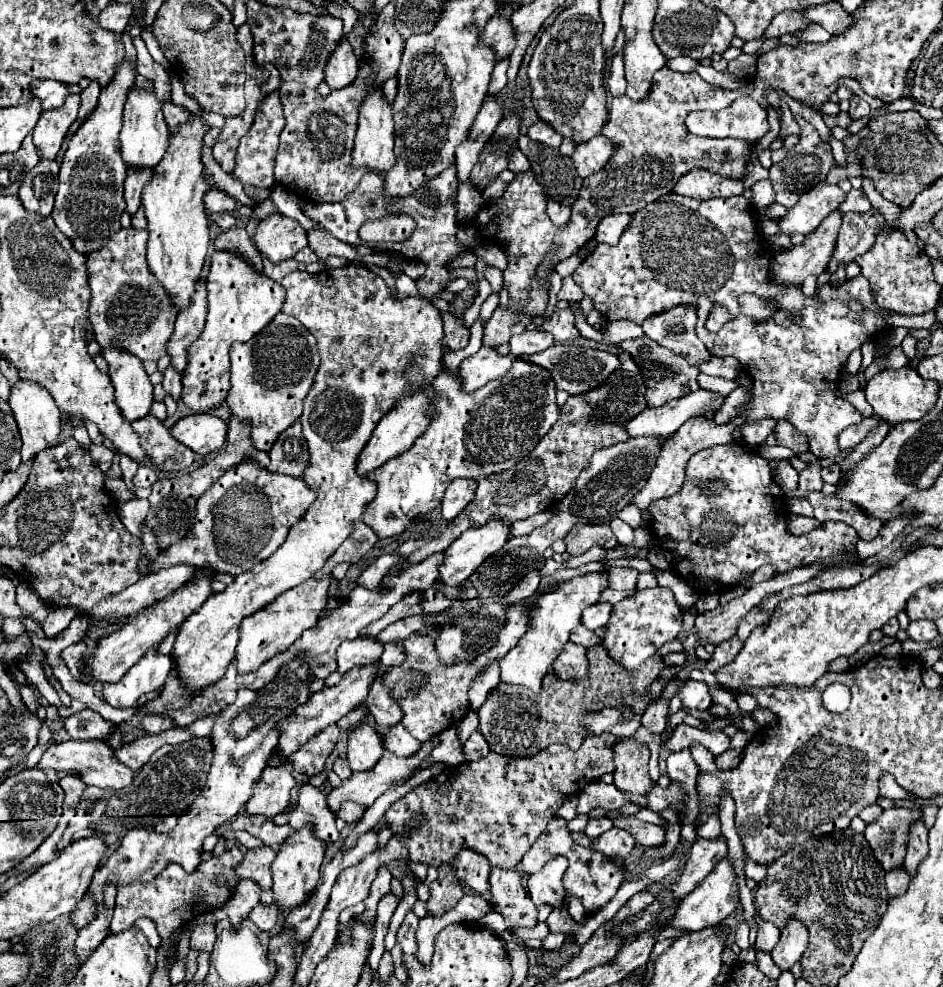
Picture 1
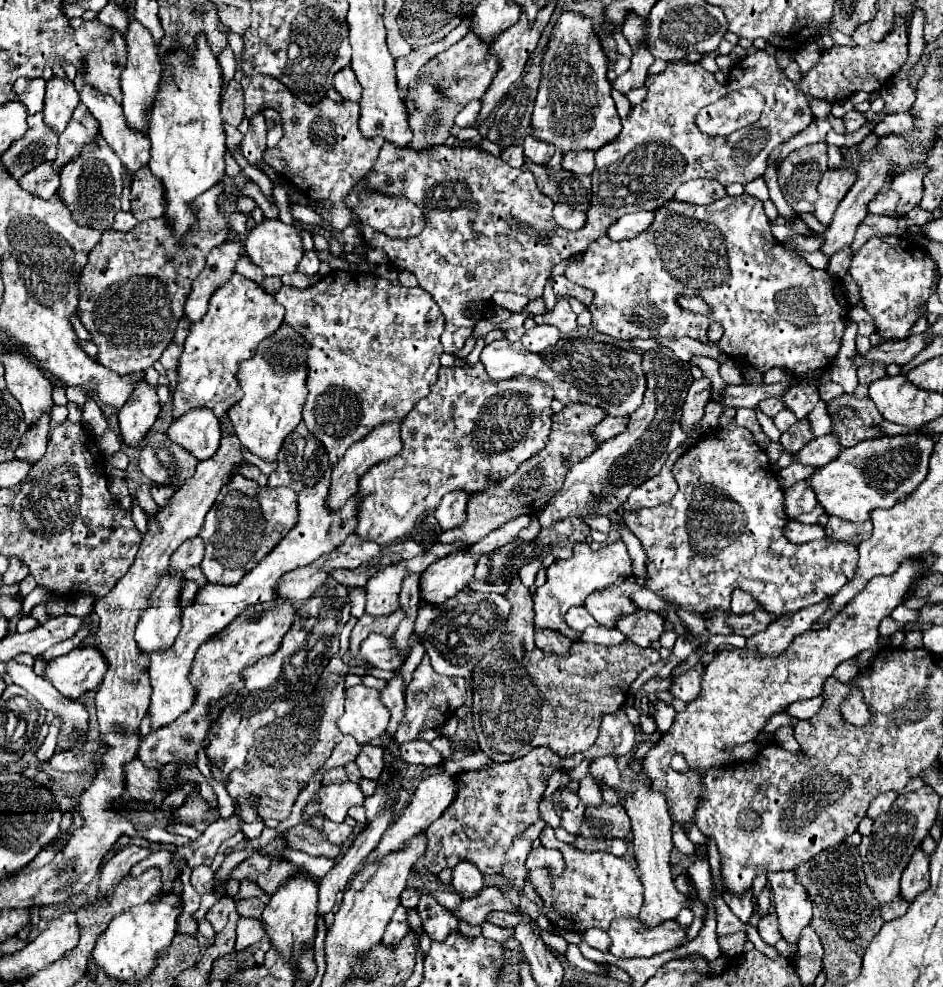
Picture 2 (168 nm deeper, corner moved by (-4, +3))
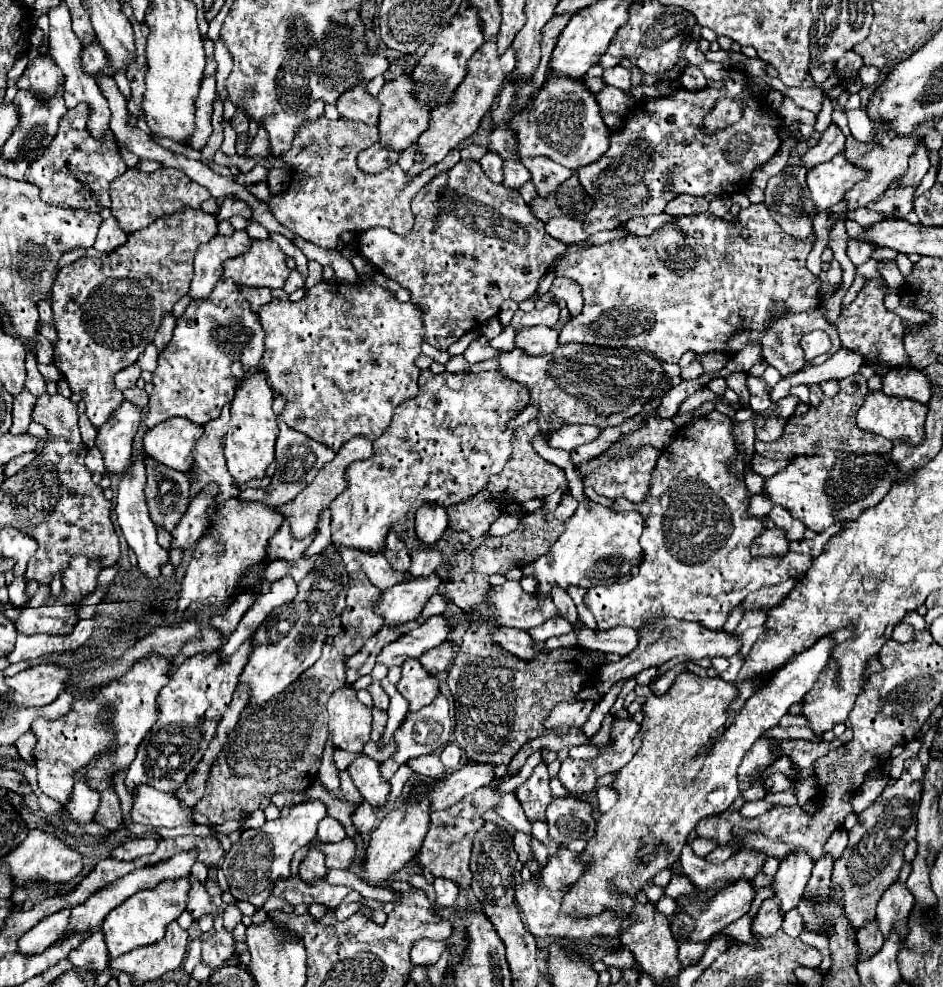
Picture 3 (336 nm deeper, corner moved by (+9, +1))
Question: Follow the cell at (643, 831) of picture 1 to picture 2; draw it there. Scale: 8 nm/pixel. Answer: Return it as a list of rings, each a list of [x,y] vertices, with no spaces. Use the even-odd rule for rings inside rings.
[[[599,804],[587,806],[583,814],[583,826],[579,826],[579,834],[583,838],[627,838],[631,830],[631,822],[621,804]]]

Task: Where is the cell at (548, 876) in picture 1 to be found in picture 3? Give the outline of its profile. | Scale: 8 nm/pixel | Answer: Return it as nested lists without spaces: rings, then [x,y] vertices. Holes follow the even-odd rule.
[[[516,832],[516,836],[514,836],[514,850],[516,850],[516,854],[518,854],[518,858],[520,858],[522,864],[532,866],[532,868],[536,866],[534,864],[534,858],[530,854],[530,836],[528,834]]]

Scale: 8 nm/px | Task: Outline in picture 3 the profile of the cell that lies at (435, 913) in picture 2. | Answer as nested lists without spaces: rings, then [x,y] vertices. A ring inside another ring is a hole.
[[[416,940],[410,958],[416,966],[428,966],[438,962],[440,954],[446,950],[446,942],[444,940]]]

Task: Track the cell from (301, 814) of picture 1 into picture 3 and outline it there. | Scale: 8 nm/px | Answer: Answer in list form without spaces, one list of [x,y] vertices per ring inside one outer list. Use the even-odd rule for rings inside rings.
[[[328,816],[326,820],[320,820],[318,824],[318,838],[322,842],[340,842],[346,838],[346,832],[338,820]]]

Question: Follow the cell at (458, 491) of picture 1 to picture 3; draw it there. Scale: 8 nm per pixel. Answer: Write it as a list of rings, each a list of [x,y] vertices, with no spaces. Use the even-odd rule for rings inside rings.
[[[424,504],[416,510],[416,534],[424,544],[440,540],[448,528],[448,512],[440,504]]]

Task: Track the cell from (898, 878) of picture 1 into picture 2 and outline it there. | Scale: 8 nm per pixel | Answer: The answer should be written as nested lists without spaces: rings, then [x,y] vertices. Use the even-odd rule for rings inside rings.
[[[897,896],[893,902],[889,902],[881,908],[881,918],[883,918],[883,922],[889,922],[889,920],[903,916],[905,912],[907,912],[907,902],[901,896]]]

